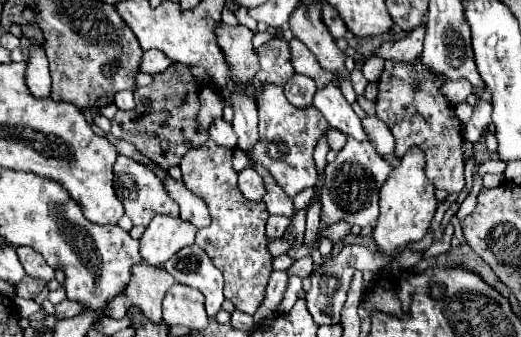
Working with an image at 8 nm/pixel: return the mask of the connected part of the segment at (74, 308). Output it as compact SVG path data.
M64 299L60 305L56 305L54 307L56 309L56 317L60 317L60 319L64 319L64 317L74 317L74 315L78 315L82 309L78 307L78 303L74 303L74 301L68 301L68 299Z

